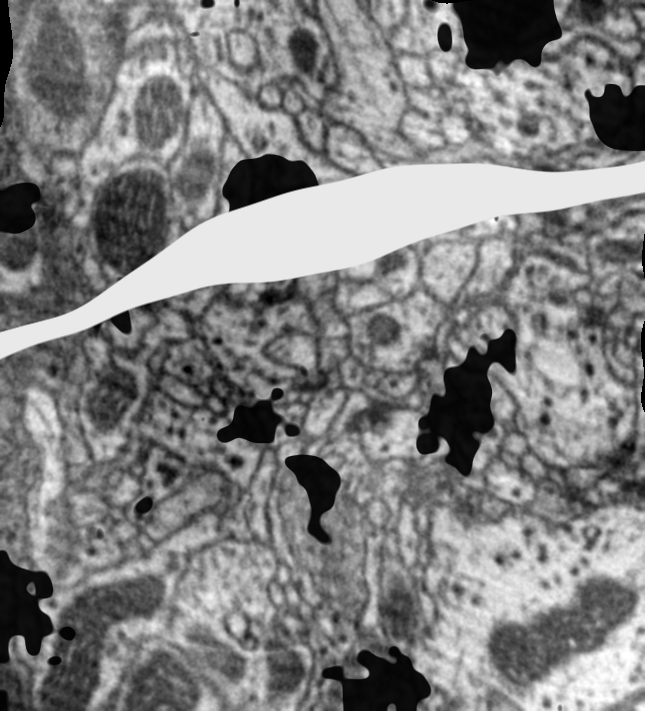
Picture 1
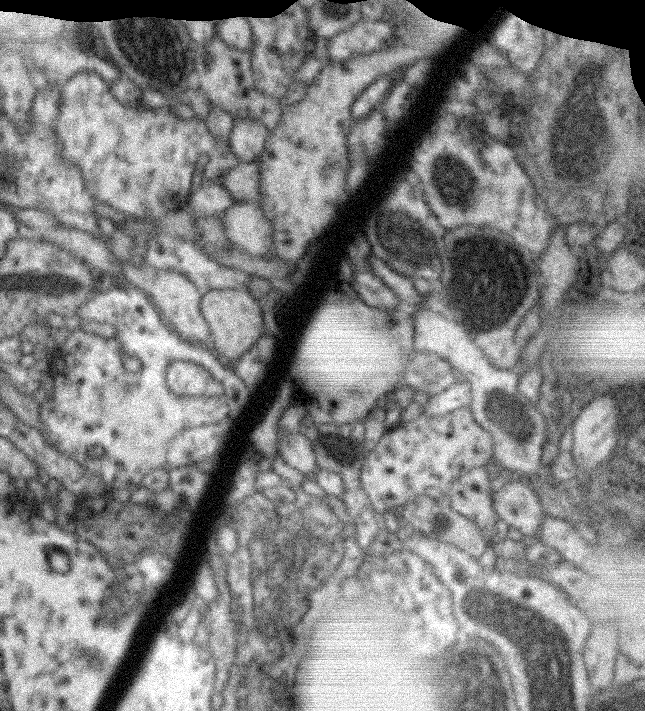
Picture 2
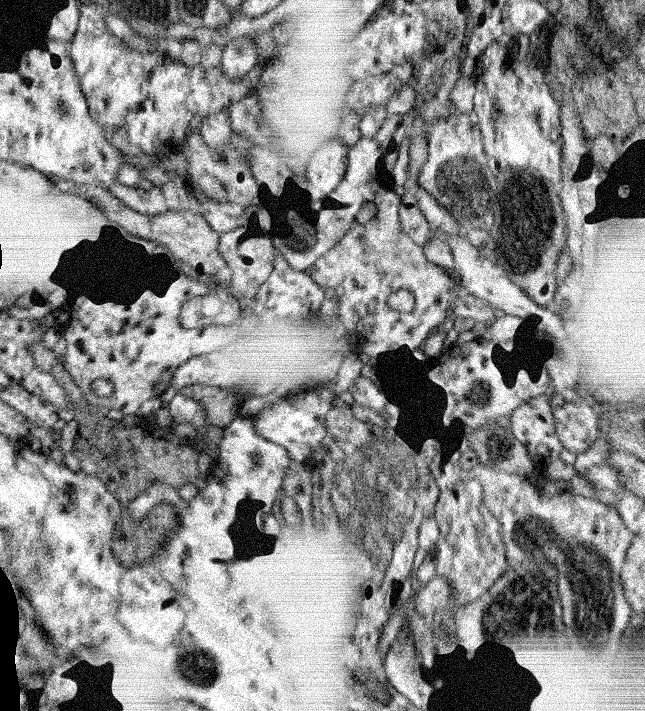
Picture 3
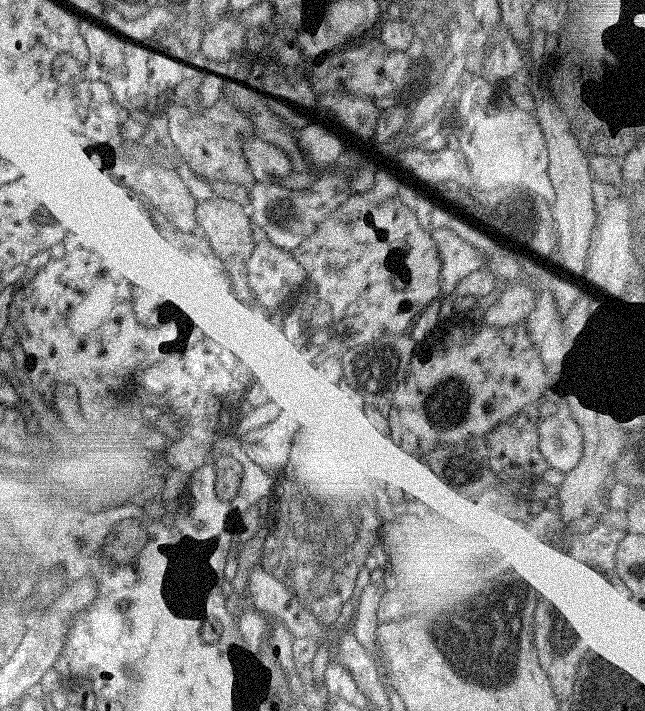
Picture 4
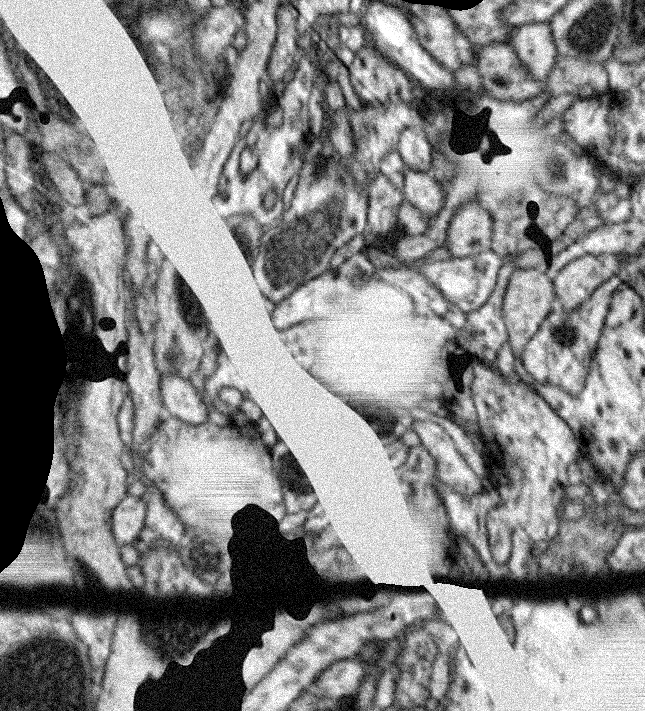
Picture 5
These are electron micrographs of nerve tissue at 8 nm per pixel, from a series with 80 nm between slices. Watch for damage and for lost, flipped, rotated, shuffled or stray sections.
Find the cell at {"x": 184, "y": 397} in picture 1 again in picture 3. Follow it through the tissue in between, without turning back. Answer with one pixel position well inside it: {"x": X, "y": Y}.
{"x": 509, "y": 328}

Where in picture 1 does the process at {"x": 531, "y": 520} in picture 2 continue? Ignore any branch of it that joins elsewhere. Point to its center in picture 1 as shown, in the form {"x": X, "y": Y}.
{"x": 121, "y": 488}

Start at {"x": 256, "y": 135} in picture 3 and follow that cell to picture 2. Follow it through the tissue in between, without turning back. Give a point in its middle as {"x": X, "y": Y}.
{"x": 243, "y": 182}

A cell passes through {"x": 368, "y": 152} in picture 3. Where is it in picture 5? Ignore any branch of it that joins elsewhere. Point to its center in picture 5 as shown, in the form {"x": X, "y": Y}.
{"x": 465, "y": 282}

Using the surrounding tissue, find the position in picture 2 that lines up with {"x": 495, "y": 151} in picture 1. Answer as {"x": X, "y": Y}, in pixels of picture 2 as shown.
{"x": 162, "y": 225}

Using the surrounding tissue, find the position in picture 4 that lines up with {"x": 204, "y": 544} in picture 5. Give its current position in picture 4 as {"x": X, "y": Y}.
{"x": 464, "y": 460}

